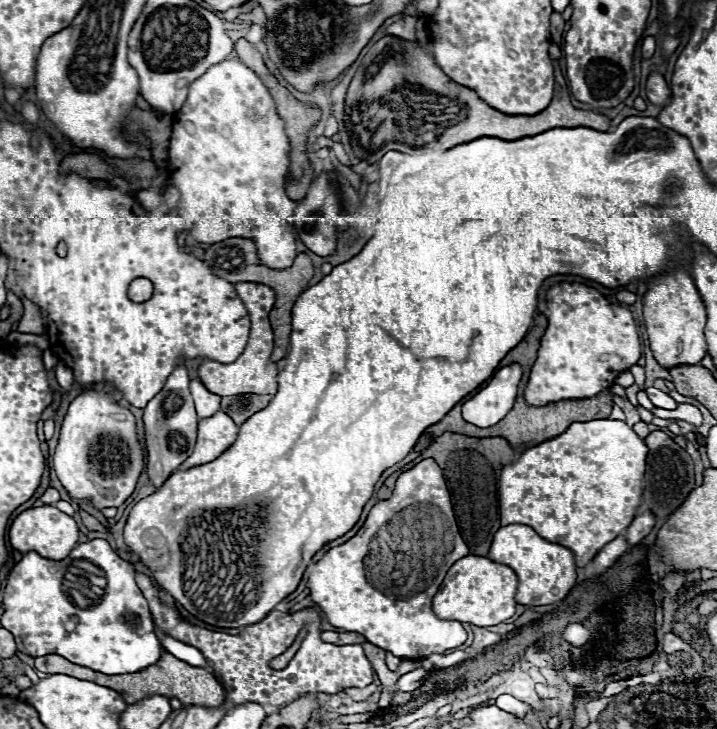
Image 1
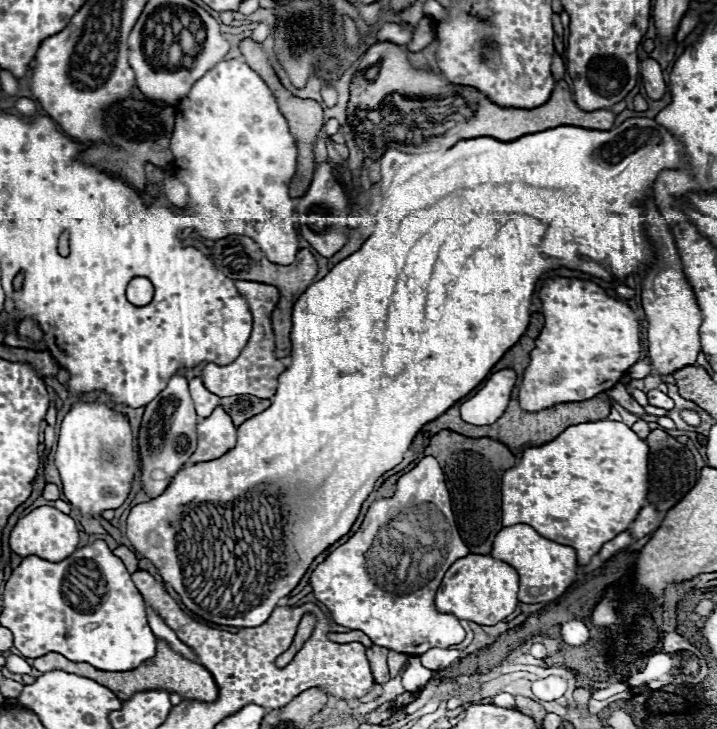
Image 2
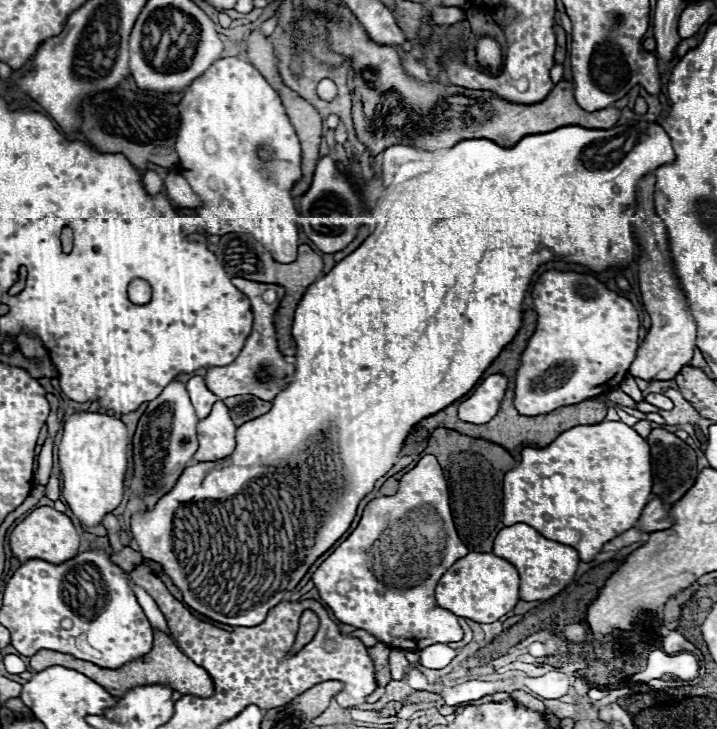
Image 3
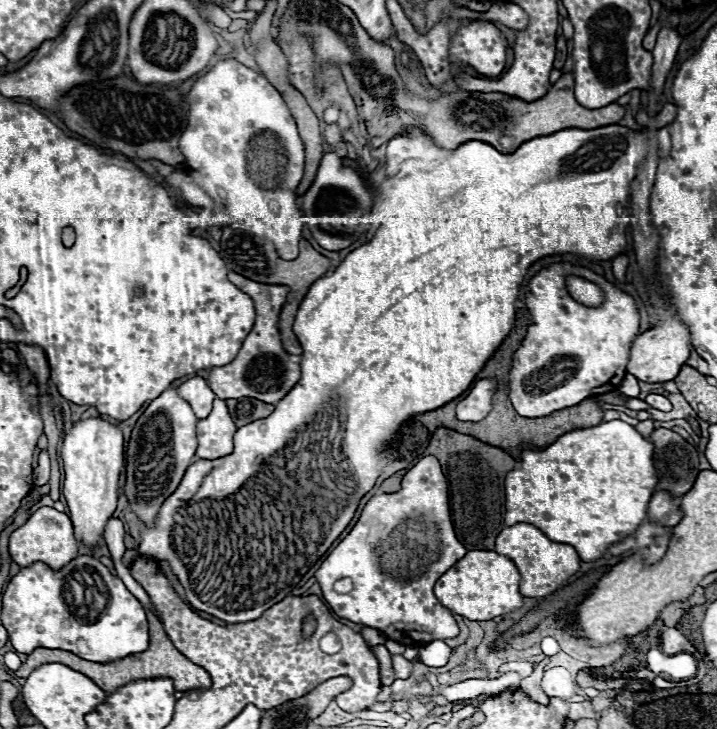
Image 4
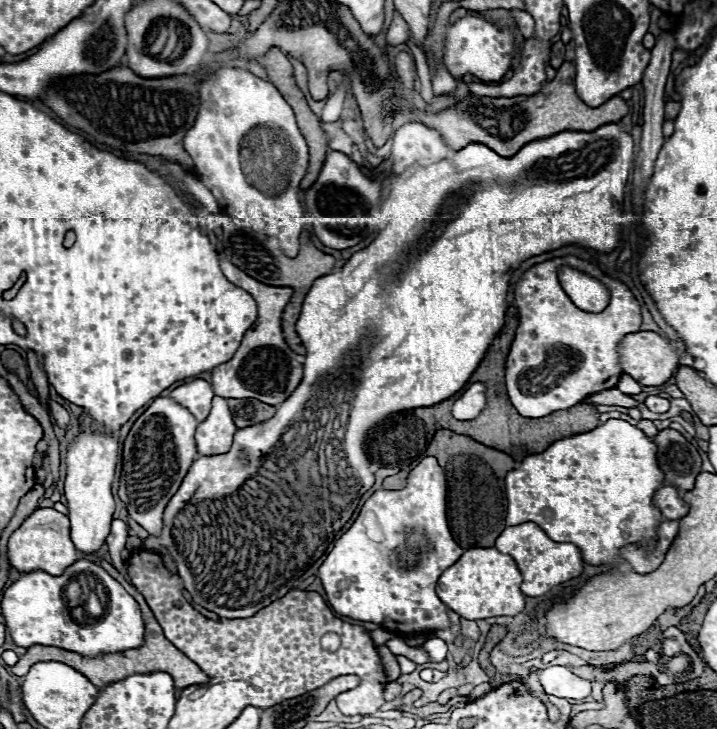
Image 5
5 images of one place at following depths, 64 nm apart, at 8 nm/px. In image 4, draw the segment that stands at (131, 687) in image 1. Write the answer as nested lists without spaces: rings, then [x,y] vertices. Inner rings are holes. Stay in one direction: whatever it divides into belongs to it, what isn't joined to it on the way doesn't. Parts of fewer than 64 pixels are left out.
[[[148,614],[148,622],[150,622],[150,646],[146,652],[140,652],[140,654],[132,654],[132,656],[126,656],[118,662],[112,662],[112,664],[98,664],[98,662],[86,662],[70,652],[64,652],[64,650],[44,650],[44,648],[38,648],[34,650],[26,664],[22,666],[22,670],[16,672],[16,676],[22,676],[26,678],[30,674],[30,670],[46,664],[46,662],[60,662],[60,664],[66,664],[70,666],[72,670],[78,670],[82,674],[86,674],[90,680],[94,680],[104,692],[114,692],[118,690],[118,686],[124,686],[126,682],[132,682],[132,680],[138,680],[138,678],[172,678],[174,680],[174,688],[180,690],[180,692],[188,692],[188,690],[208,690],[212,686],[212,680],[210,676],[206,674],[206,670],[202,670],[200,666],[192,664],[184,654],[180,654],[174,644],[170,642],[170,638],[166,636],[164,628],[162,628],[162,622]]]

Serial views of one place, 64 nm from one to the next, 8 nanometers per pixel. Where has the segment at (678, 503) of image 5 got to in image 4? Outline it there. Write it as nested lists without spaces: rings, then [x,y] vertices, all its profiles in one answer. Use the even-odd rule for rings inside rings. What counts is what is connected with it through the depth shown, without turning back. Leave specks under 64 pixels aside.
[[[656,492],[648,504],[648,522],[658,526],[676,526],[680,522],[682,514],[678,510],[678,504],[674,504],[674,498],[668,492]]]

